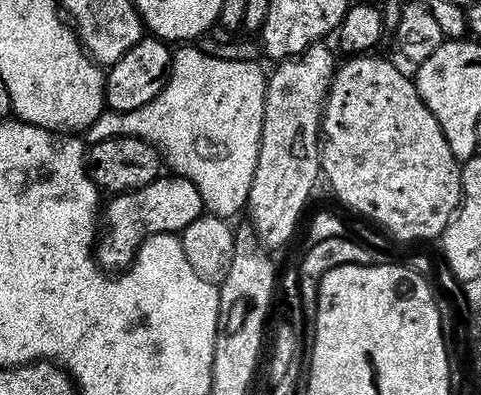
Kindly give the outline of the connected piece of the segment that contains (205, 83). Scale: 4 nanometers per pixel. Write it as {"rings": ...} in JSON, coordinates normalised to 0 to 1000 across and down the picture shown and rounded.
{"rings":[[[378,124],[366,139],[366,177],[351,192],[347,215],[341,228],[333,233],[316,256],[308,256],[308,266],[299,266],[287,278],[279,278],[274,286],[254,286],[245,281],[220,278],[202,301],[202,306],[189,319],[179,342],[181,354],[189,365],[214,362],[216,357],[249,349],[281,349],[297,354],[312,365],[314,372],[335,377],[353,390],[353,413],[349,403],[349,423],[356,423],[360,441],[370,448],[385,446],[385,451],[397,453],[399,461],[412,471],[412,486],[420,491],[422,527],[439,547],[453,547],[455,554],[468,559],[482,557],[484,544],[495,544],[514,532],[520,511],[520,481],[524,478],[524,458],[532,448],[532,428],[541,418],[541,367],[545,365],[545,349],[549,347],[549,306],[553,304],[553,225],[557,218],[555,182],[545,182],[534,170],[534,157],[522,154],[518,159],[501,159],[489,149],[476,144],[464,144],[464,149],[443,149],[437,139],[418,139],[412,129],[387,129],[395,124]]]}

